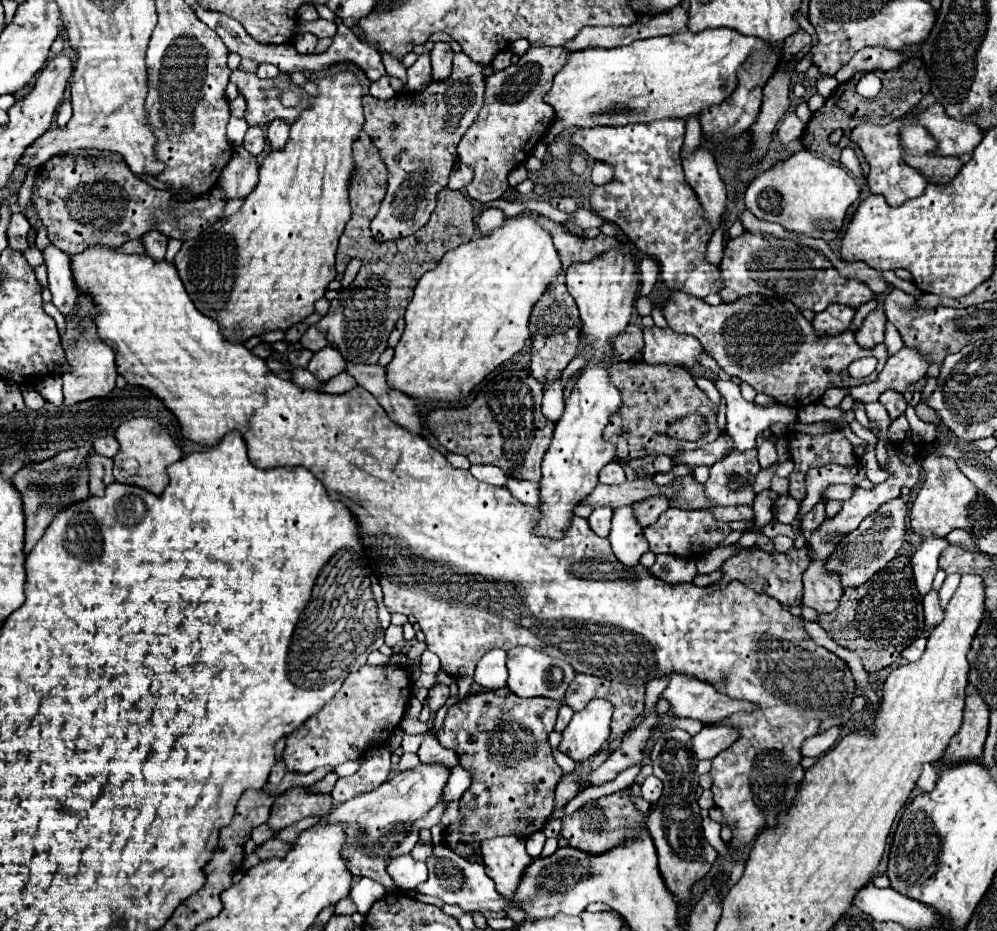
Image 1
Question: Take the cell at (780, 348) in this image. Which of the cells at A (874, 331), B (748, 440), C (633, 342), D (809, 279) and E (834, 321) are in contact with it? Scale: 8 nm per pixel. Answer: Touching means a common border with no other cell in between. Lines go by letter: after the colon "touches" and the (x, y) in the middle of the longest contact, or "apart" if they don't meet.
A: touches (861, 345)
B: touches (786, 404)
C: apart
D: touches (766, 298)
E: touches (826, 333)

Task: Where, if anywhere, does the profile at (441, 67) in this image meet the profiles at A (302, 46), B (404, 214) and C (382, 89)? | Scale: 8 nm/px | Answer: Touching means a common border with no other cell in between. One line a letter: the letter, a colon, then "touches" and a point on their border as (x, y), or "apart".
A: apart
B: touches (450, 71)
C: apart

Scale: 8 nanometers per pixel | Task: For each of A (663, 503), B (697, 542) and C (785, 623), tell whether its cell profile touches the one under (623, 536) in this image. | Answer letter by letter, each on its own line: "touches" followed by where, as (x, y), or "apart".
A: touches (636, 517)
B: touches (645, 538)
C: touches (617, 557)

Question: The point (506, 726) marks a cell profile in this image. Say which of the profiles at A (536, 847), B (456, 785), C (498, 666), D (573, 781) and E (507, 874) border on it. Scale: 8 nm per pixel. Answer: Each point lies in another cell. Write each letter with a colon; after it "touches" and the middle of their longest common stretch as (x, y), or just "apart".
A: touches (533, 833)
B: touches (470, 776)
C: touches (492, 689)
D: touches (554, 794)
E: touches (495, 836)

